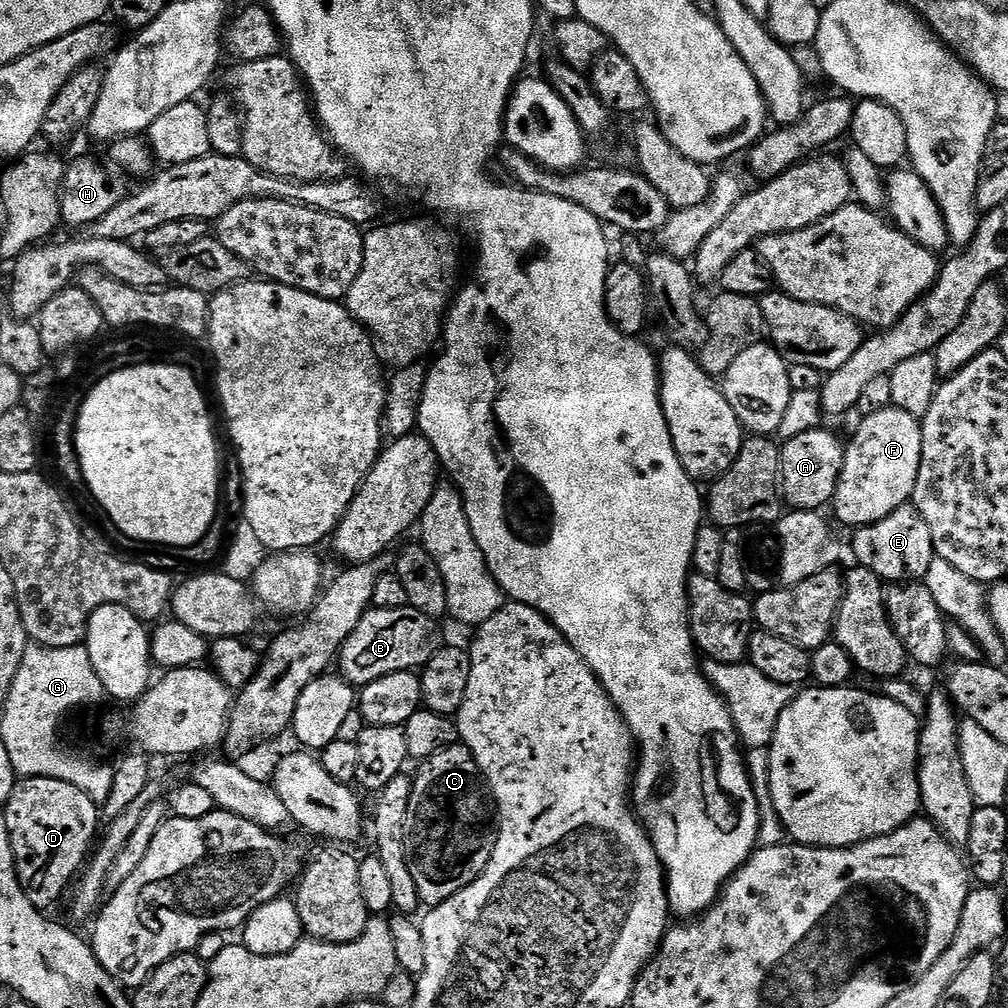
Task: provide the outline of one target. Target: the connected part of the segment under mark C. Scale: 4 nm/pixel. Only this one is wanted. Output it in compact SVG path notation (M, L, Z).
M457 742L449 748L443 748L417 768L420 769L414 772L410 810L406 810L404 845L414 886L418 886L421 905L435 906L473 884L486 870L494 854L498 835L498 809L472 751L465 748L463 743Z

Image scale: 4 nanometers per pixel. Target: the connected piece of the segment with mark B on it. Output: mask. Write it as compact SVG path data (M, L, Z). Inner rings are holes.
M372 608L365 612L362 622L346 638L340 647L338 672L349 684L363 686L395 672L416 672L434 658L434 654L442 647L440 627L437 621L413 608L398 610L378 610Z

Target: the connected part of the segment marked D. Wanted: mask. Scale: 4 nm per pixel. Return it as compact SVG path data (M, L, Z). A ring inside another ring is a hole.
M30 778L29 780L21 779L17 783L8 802L3 805L2 814L6 818L6 830L14 854L18 882L22 886L26 898L30 898L34 907L48 910L51 904L59 902L60 895L64 891L66 891L65 893L69 891L70 885L77 879L81 869L85 867L98 840L96 827L102 824L101 809L86 793L78 790L78 786L70 786L70 782L62 782L54 778Z

